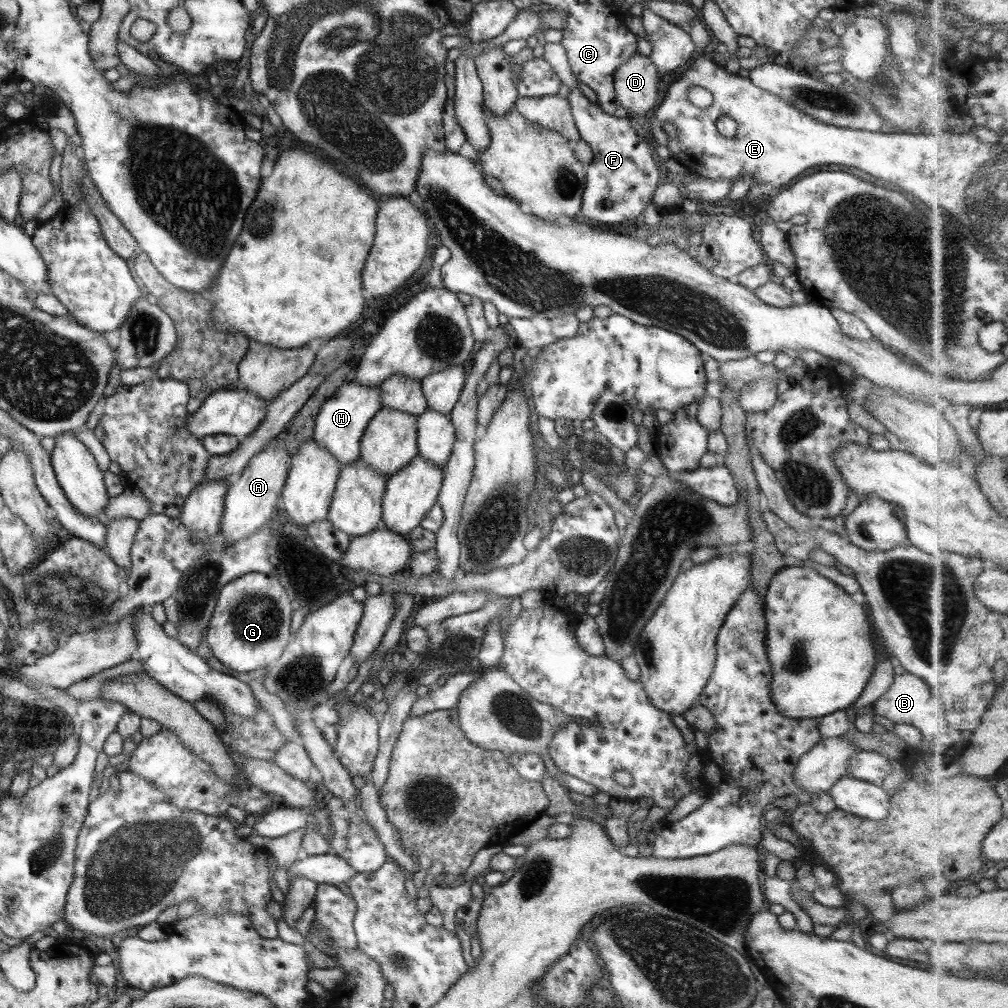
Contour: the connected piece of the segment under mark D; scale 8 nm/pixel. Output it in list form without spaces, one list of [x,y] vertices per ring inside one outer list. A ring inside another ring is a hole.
[[[635,52],[615,70],[613,89],[615,100],[628,113],[628,118],[647,118],[646,112],[655,110],[659,96],[657,86],[660,80],[655,65],[649,57]]]

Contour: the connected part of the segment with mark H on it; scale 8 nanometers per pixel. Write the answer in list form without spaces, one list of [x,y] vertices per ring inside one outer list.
[[[355,381],[341,384],[334,392],[334,396],[327,398],[319,408],[314,418],[313,436],[319,446],[327,450],[337,462],[339,467],[347,462],[355,462],[359,459],[359,447],[363,431],[373,418],[373,415],[381,408],[379,402],[379,388],[361,386]]]

